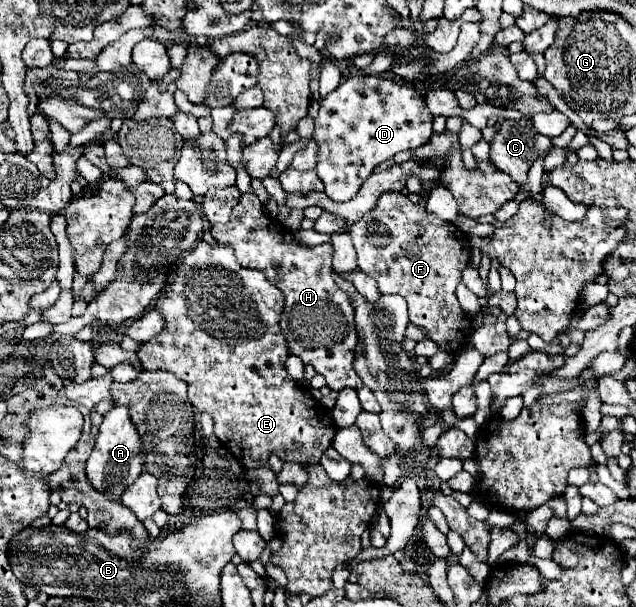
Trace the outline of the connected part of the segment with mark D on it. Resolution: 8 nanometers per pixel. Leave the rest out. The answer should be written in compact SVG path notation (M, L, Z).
M365 74L351 76L345 82L341 82L337 90L327 94L319 104L321 108L319 108L319 116L315 118L315 132L313 132L313 138L319 144L319 162L315 170L325 184L325 194L335 202L351 200L361 188L361 184L367 180L367 176L371 176L375 166L379 166L381 162L393 158L403 150L409 148L415 150L423 146L433 134L431 130L433 116L425 106L423 94L417 92L413 86L399 84L387 78L365 76Z

